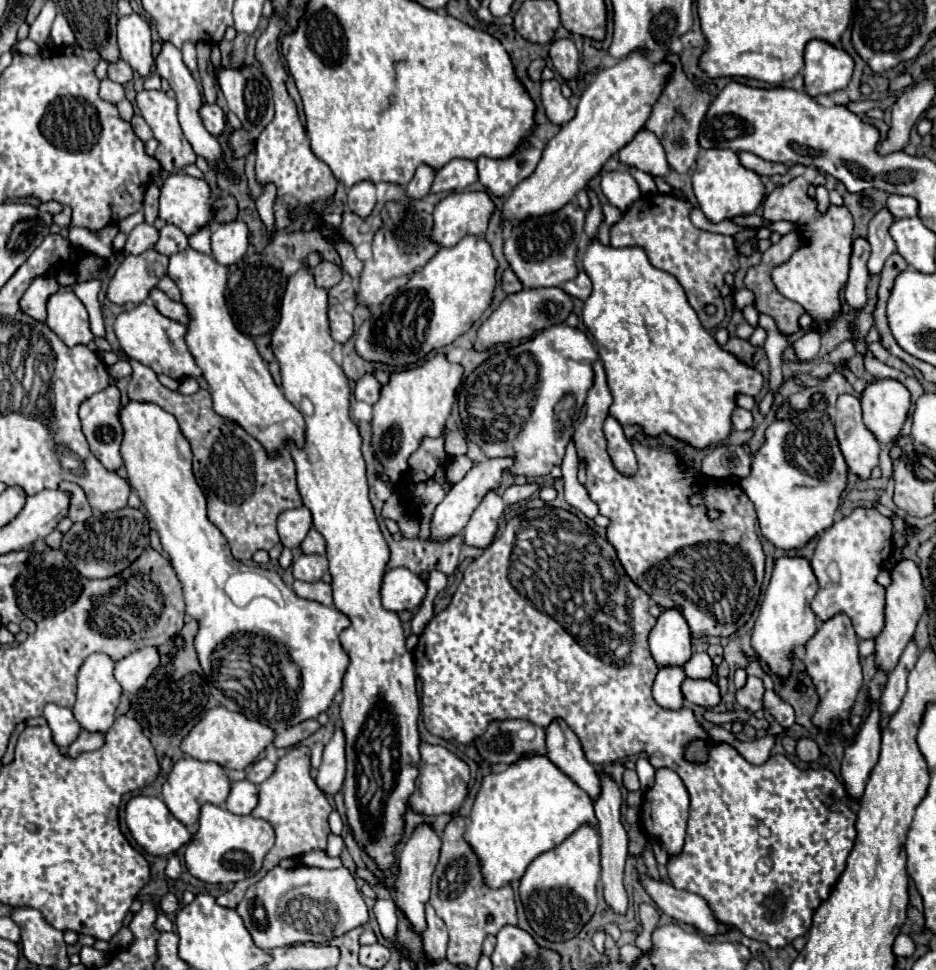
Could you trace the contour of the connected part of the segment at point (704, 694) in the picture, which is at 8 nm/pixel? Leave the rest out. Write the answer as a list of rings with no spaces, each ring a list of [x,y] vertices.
[[[686,678],[682,682],[682,694],[688,704],[698,704],[704,708],[712,708],[720,702],[718,686],[712,680],[694,680]]]

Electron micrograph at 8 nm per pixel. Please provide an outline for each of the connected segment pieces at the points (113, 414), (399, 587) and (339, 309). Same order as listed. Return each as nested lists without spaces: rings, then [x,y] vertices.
[[[108,386],[102,392],[86,398],[80,406],[82,432],[90,444],[90,452],[108,470],[118,470],[122,466],[122,424],[118,420],[118,410],[120,392],[116,386]]]
[[[394,568],[384,574],[382,580],[382,606],[392,612],[420,608],[426,598],[426,584],[420,576],[408,568]]]
[[[342,304],[332,306],[328,310],[328,320],[330,320],[330,330],[332,330],[332,338],[340,344],[346,344],[352,334],[354,334],[354,320],[350,316],[350,312],[344,310]]]

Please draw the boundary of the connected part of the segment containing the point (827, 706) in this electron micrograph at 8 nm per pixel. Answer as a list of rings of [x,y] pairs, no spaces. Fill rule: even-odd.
[[[836,614],[822,622],[816,630],[816,634],[806,642],[806,654],[804,664],[808,666],[808,674],[812,678],[814,688],[820,694],[820,704],[814,714],[814,724],[830,730],[838,718],[842,718],[840,732],[844,738],[854,736],[854,728],[848,724],[848,712],[856,700],[856,694],[862,686],[862,666],[860,666],[860,654],[858,654],[858,636],[854,632],[852,620],[846,614]]]

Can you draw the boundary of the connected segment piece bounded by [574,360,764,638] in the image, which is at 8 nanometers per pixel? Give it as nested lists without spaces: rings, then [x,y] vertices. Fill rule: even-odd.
[[[600,360],[594,362],[594,386],[588,392],[586,398],[586,418],[574,432],[574,442],[578,448],[578,456],[588,462],[588,480],[586,490],[590,498],[598,504],[600,514],[610,518],[608,540],[614,544],[618,558],[626,570],[626,574],[644,590],[648,596],[660,604],[662,608],[678,608],[694,638],[702,636],[730,636],[738,628],[742,628],[748,620],[752,610],[758,604],[760,586],[764,580],[764,552],[760,546],[760,540],[756,536],[756,512],[750,504],[748,496],[742,492],[738,482],[728,480],[706,480],[702,488],[694,486],[694,480],[690,478],[692,472],[682,472],[678,466],[676,456],[670,450],[656,450],[640,446],[636,440],[632,440],[636,458],[638,458],[638,472],[630,478],[616,472],[612,466],[608,452],[606,452],[606,438],[602,432],[603,422],[608,416],[608,410],[612,404],[606,372]],[[702,490],[706,494],[706,504],[692,508],[688,504],[688,494]],[[706,508],[718,508],[722,510],[722,516],[718,520],[706,518]]]

